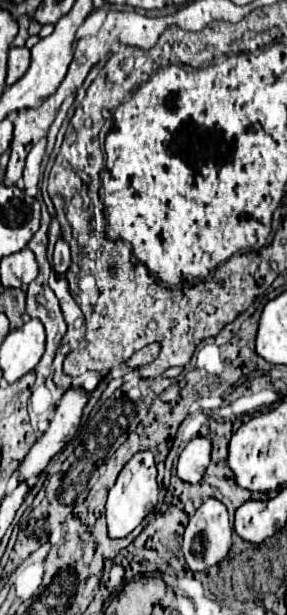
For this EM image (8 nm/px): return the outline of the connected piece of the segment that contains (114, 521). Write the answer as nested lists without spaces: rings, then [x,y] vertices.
[[[136,452],[122,472],[118,474],[116,484],[108,492],[106,502],[106,518],[108,518],[108,536],[110,538],[124,538],[128,536],[156,506],[158,502],[158,484],[156,484],[156,464],[152,452]]]

